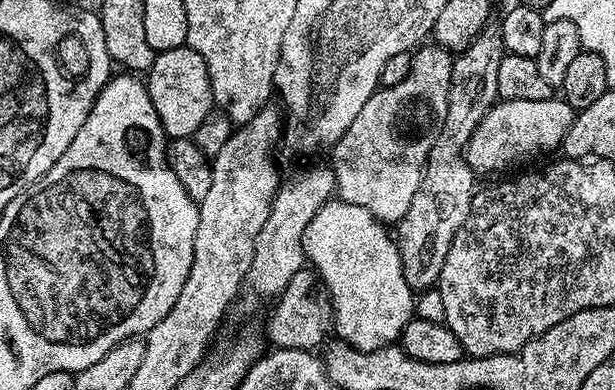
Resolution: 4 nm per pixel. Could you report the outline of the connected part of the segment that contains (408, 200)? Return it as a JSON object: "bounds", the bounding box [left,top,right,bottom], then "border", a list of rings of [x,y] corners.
{"bounds":[332,45,455,224],"border":[[[419,45],[413,51],[410,74],[404,76],[400,84],[382,86],[375,90],[368,104],[360,108],[360,116],[352,120],[350,127],[332,146],[332,169],[337,197],[348,204],[368,208],[368,212],[372,212],[372,216],[376,216],[383,224],[396,224],[402,219],[404,212],[408,212],[412,205],[412,196],[416,196],[420,188],[420,180],[426,170],[432,146],[436,144],[436,136],[440,136],[440,128],[444,128],[444,120],[448,116],[448,98],[455,55],[440,45],[426,45]]]}

